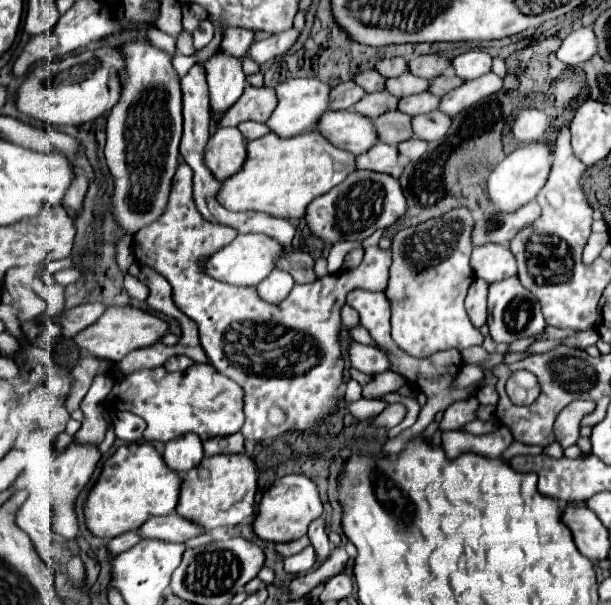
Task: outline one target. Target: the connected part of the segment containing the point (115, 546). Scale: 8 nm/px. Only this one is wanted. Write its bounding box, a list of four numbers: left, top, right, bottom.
[109,532,141,554]

